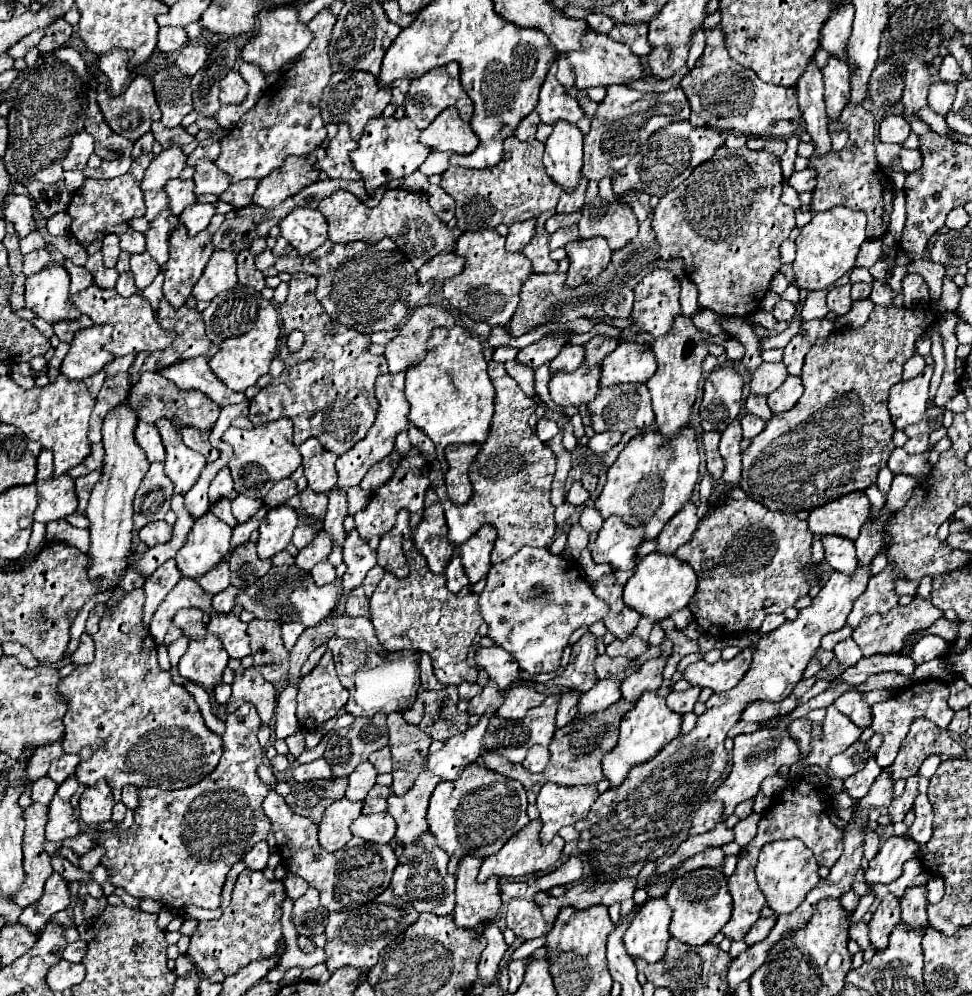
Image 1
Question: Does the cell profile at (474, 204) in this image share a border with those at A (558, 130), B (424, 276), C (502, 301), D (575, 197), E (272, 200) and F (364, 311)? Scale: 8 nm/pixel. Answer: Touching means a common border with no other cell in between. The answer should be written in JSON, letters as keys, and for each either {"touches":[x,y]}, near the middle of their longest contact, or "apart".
{"A":{"touches":[547,172]},"B":"apart","C":{"touches":[478,232]},"D":{"touches":[558,198]},"E":"apart","F":"apart"}

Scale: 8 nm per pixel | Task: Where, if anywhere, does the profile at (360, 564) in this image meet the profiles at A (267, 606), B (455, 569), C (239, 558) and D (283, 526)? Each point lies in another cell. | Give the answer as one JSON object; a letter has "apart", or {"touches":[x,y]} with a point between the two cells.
{"A":{"touches":[338,597]},"B":"apart","C":"apart","D":"apart"}

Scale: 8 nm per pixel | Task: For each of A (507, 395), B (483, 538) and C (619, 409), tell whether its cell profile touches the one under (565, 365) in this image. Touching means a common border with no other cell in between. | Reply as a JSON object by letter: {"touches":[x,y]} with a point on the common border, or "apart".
{"A":"apart","B":"apart","C":"apart"}

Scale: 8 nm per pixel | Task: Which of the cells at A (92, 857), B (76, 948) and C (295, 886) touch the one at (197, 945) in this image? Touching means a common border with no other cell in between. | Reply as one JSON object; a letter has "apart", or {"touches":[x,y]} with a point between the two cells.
{"A":"apart","B":"apart","C":{"touches":[284,888]}}

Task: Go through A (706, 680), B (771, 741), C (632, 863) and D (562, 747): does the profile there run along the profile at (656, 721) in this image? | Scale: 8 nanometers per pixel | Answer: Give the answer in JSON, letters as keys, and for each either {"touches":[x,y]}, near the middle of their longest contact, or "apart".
{"A":"apart","B":"apart","C":{"touches":[644,761]},"D":{"touches":[616,741]}}

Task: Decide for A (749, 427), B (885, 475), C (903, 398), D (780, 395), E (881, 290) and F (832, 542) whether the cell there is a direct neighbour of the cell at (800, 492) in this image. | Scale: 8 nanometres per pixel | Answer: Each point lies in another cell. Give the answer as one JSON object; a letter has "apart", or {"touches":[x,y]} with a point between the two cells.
{"A":{"touches":[759,432]},"B":{"touches":[878,471]},"C":{"touches":[887,404]},"D":{"touches":[797,400]},"E":{"touches":[884,305]},"F":"apart"}

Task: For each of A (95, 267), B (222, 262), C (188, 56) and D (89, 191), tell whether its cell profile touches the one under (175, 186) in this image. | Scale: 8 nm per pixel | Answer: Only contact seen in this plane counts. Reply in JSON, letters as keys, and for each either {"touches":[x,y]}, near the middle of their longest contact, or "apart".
{"A":"apart","B":"apart","C":"apart","D":"apart"}

